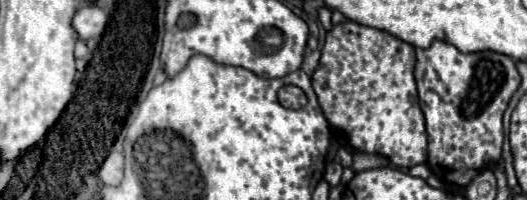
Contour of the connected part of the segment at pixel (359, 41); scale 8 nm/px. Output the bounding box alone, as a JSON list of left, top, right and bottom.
[313,22,427,168]

